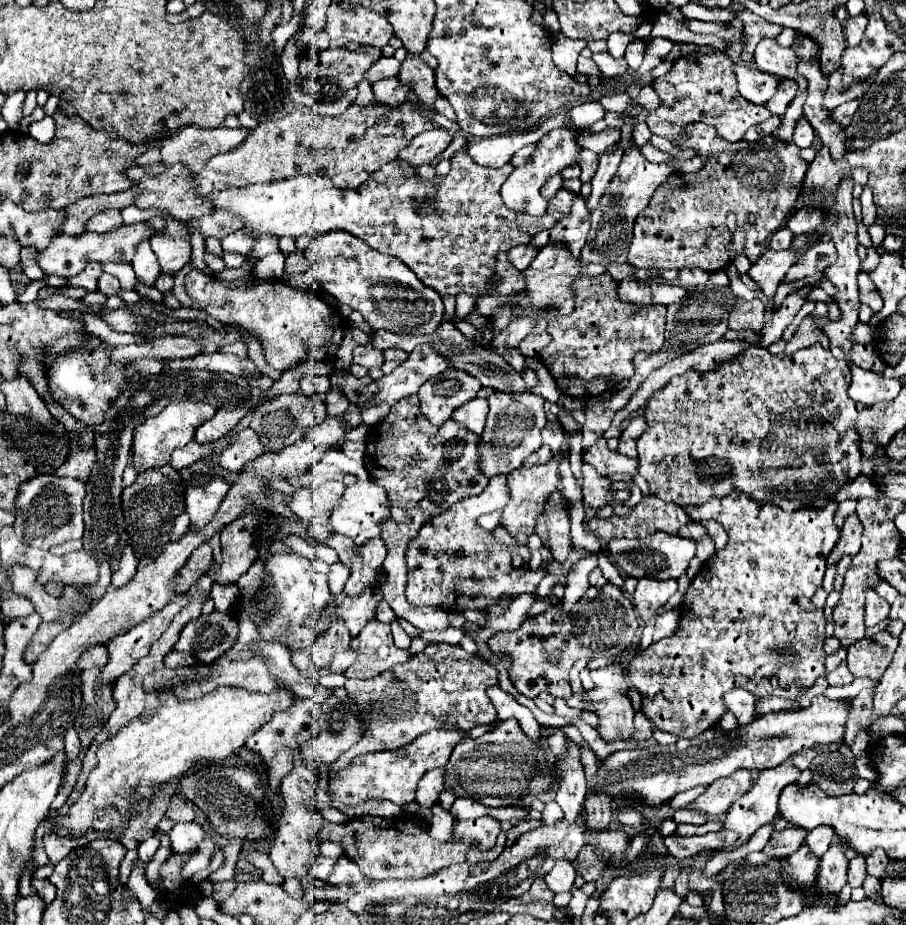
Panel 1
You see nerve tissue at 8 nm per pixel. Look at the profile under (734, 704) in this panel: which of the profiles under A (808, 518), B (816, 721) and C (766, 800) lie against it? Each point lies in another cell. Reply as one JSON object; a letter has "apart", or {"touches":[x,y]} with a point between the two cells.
{"A":{"touches":[733,688]},"B":{"touches":[748,723]},"C":"apart"}

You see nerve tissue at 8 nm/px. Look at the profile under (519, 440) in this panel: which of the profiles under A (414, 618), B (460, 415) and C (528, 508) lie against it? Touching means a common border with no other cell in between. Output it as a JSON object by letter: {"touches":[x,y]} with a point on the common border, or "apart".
{"A":{"touches":[478,459]},"B":{"touches":[486,416]},"C":{"touches":[514,469]}}

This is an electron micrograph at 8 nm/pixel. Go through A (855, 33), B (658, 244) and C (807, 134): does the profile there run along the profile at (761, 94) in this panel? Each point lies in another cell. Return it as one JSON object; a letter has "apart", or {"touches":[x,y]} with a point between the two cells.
{"A":"apart","B":{"touches":[764,71]},"C":"apart"}

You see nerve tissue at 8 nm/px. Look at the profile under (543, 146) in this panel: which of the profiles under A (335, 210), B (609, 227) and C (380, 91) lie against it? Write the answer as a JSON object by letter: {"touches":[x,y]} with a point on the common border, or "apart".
{"A":{"touches":[514,209]},"B":"apart","C":"apart"}

